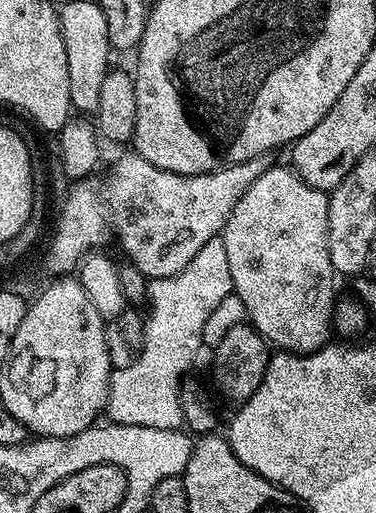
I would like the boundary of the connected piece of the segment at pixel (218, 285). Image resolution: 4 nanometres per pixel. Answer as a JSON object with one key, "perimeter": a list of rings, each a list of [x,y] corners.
{"perimeter":[[[221,237],[204,244],[184,270],[147,283],[150,312],[145,317],[145,338],[137,358],[110,374],[107,417],[128,428],[176,429],[183,427],[180,390],[182,374],[193,364],[203,347],[203,330],[208,317],[233,293],[228,254]]]}

